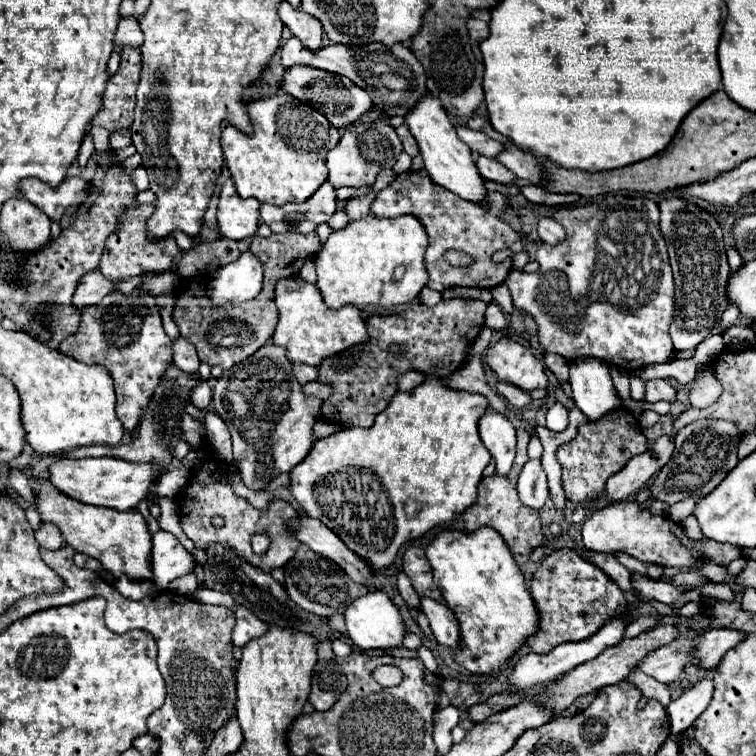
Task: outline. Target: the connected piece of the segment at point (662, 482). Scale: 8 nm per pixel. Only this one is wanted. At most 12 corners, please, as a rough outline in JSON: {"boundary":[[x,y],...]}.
{"boundary":[[695,420],[677,432],[671,462],[649,498],[707,496],[739,458],[729,420]]}

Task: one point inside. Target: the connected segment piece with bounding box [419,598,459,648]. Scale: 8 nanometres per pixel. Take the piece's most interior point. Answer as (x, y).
(445, 628)

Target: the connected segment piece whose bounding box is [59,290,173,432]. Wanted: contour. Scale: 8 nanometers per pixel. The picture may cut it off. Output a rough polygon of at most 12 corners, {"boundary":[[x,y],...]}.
{"boundary":[[147,294],[81,310],[59,352],[101,364],[135,430],[173,340]]}

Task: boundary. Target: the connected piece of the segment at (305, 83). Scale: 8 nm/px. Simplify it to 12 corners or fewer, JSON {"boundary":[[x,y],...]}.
{"boundary":[[305,64],[285,70],[285,94],[335,126],[371,110],[371,96],[343,76]]}

